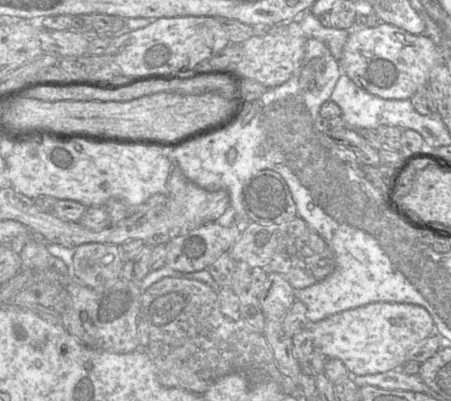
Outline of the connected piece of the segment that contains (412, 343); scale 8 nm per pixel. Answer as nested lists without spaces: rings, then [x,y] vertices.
[[[375,302],[310,324],[313,348],[342,361],[357,376],[399,369],[414,349],[435,332],[430,313],[418,304]]]

